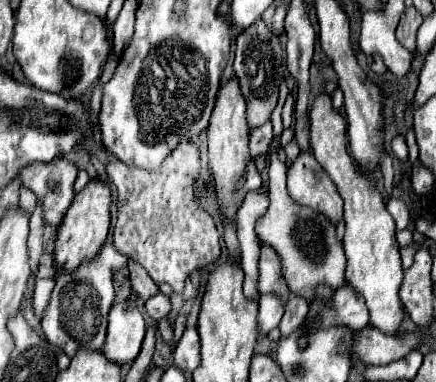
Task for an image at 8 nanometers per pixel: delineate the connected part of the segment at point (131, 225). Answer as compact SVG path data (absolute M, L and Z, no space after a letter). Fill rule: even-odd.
M181 142L161 170L149 172L129 168L117 158L107 164L109 180L117 186L123 206L113 232L115 248L129 260L141 264L155 284L167 282L175 292L181 292L189 274L219 258L219 232L213 218L201 210L195 196L195 178L201 172L199 150L193 142Z

